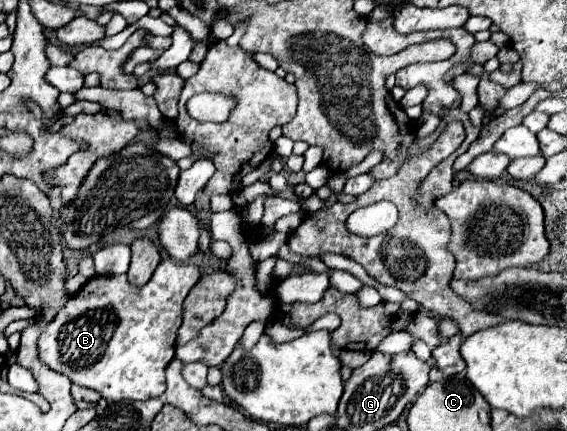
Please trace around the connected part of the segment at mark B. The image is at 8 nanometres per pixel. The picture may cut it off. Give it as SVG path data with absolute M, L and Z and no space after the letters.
M162 260L142 288L128 284L126 274L90 278L40 336L38 352L42 360L46 360L46 364L56 372L66 374L74 384L96 390L106 402L150 400L160 396L166 390L164 370L174 358L176 330L182 324L182 300L201 276L199 267L184 262L181 264Z

